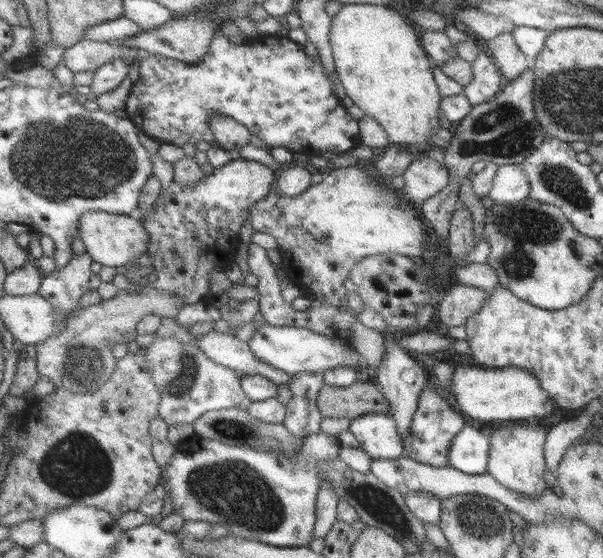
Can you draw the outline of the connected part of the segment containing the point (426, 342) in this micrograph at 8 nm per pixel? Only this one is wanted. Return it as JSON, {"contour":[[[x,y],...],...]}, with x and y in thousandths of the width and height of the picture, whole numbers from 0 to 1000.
{"contour":[[[710,588],[706,591],[687,591],[683,597],[673,597],[652,616],[663,620],[677,633],[716,633],[740,625],[756,629],[756,633],[778,633],[778,622],[769,609],[753,609],[745,606],[728,588]]]}

